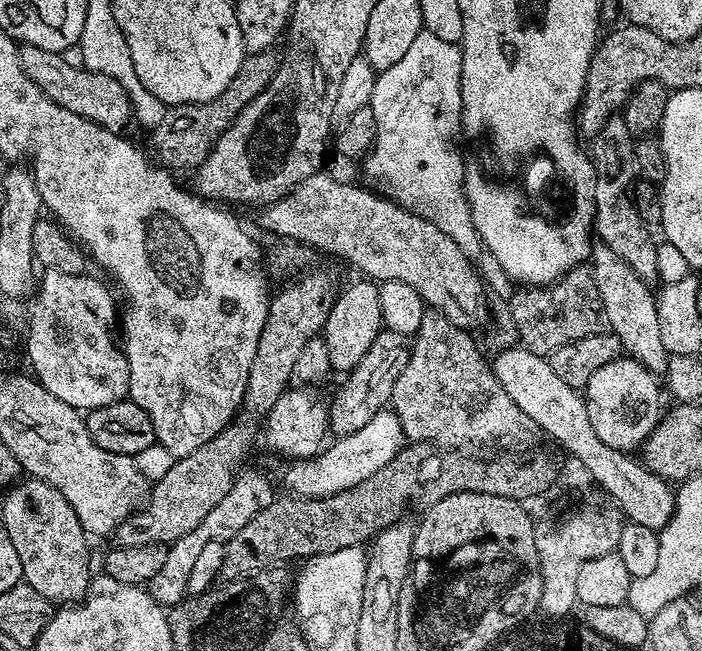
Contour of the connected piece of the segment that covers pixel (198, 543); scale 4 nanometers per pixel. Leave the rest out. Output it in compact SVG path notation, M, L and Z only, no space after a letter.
M241 471L233 480L232 489L226 494L226 498L222 498L222 502L218 502L218 506L214 506L214 510L210 510L210 514L206 514L206 518L202 518L202 522L198 522L194 530L190 530L190 534L178 538L168 548L166 566L162 566L158 574L154 574L150 585L152 597L165 606L173 606L184 600L188 596L190 570L198 559L198 553L206 547L206 542L224 544L234 538L234 534L238 534L238 530L242 530L242 526L246 526L246 522L250 522L250 518L254 518L254 514L258 514L258 510L266 507L273 498L272 484L266 477L259 476L256 472Z

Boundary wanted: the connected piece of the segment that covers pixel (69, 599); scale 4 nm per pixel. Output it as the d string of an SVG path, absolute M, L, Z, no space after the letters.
M31 478L25 481L25 484L17 483L5 498L2 516L22 562L23 583L34 586L38 594L57 605L79 602L88 595L94 579L92 556L88 553L89 533L78 522L78 514L74 514L70 502L54 486Z

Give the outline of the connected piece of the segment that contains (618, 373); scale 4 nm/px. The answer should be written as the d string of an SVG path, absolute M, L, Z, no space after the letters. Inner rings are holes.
M627 354L621 355L620 359L614 362L606 362L606 366L602 366L602 370L595 372L594 378L590 378L586 389L590 422L593 423L598 438L606 446L614 447L620 452L631 453L634 450L632 448L639 449L643 445L644 439L656 428L656 424L662 415L662 407L660 408L662 384L661 381L659 384L656 380L659 379L653 372L646 370L646 366L642 366Z

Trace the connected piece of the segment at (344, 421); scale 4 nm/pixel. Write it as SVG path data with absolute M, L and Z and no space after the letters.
M381 330L378 338L374 338L374 342L370 344L370 350L366 350L362 362L358 362L358 366L354 366L343 377L344 385L330 399L328 427L333 437L349 436L362 430L362 426L366 426L366 422L370 422L374 414L385 411L391 405L394 382L398 382L398 374L406 370L406 362L411 353L409 337Z

